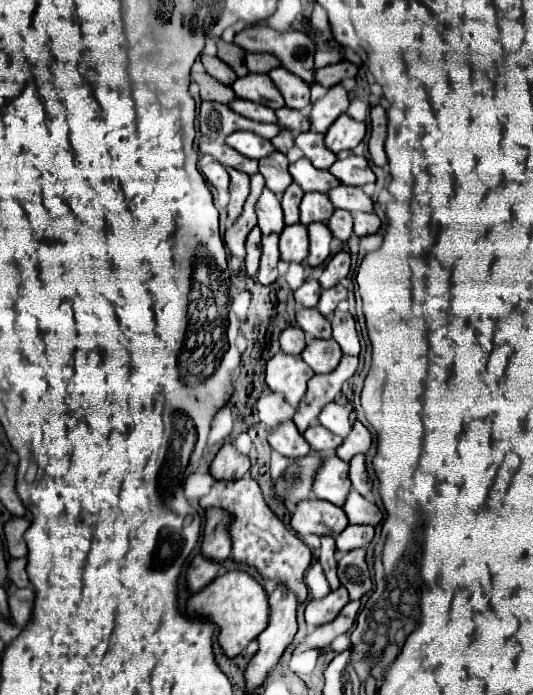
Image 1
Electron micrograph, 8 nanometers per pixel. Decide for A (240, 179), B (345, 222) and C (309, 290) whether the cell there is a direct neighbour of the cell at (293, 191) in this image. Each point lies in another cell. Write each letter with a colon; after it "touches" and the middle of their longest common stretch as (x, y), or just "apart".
A: apart
B: apart
C: apart

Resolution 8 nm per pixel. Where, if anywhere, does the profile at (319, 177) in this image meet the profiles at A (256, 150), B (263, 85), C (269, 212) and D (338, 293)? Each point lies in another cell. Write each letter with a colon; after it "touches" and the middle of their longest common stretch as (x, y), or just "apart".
A: apart
B: apart
C: apart
D: apart

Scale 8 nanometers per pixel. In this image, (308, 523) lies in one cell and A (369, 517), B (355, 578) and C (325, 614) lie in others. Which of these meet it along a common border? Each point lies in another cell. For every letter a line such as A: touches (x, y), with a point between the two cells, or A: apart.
A: touches (345, 515)
B: apart
C: apart

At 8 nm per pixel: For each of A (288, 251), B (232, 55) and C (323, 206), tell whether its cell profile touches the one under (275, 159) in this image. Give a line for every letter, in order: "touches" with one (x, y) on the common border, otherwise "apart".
A: apart
B: apart
C: apart

